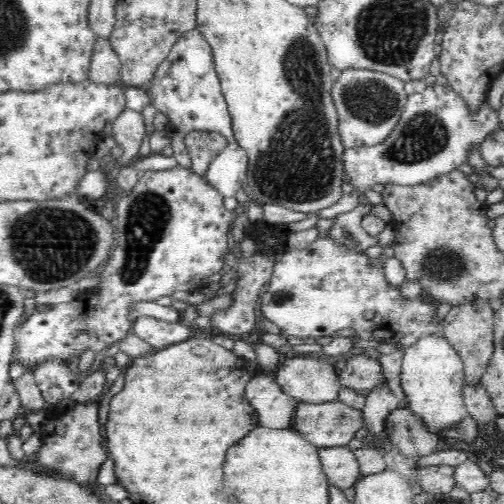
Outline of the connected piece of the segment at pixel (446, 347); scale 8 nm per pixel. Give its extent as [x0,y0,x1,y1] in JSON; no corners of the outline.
[399,331,467,433]

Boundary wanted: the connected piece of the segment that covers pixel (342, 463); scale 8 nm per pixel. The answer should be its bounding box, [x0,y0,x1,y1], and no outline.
[317,445,361,490]

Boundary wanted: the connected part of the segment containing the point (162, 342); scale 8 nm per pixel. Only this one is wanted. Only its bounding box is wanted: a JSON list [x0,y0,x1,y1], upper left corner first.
[131,316,191,349]

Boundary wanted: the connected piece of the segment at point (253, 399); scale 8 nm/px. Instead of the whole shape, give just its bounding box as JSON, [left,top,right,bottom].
[246,372,295,428]

